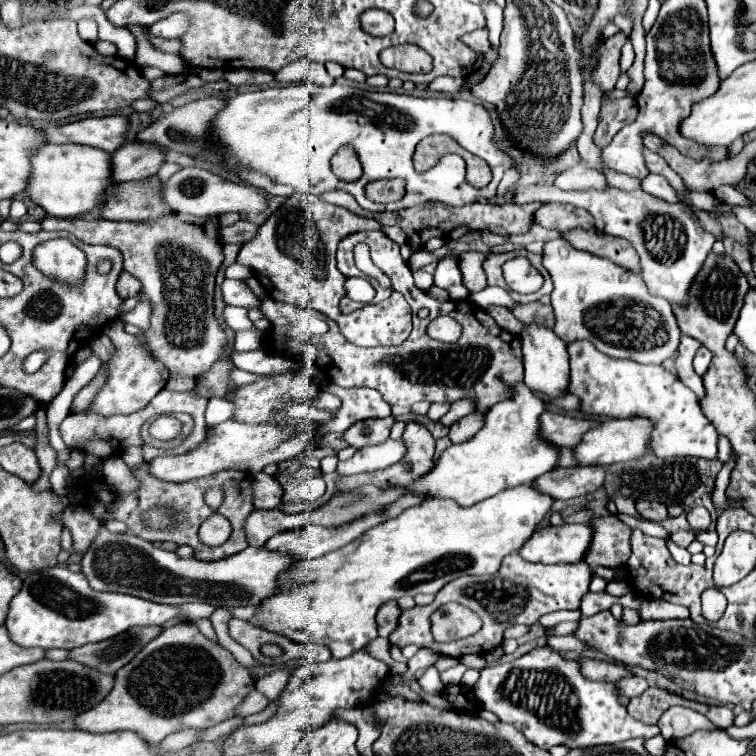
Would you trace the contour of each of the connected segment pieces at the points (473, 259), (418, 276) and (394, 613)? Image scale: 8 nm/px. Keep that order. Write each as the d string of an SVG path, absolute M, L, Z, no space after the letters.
M464 252L460 254L460 268L462 268L462 278L464 284L470 292L478 292L486 288L486 274L484 274L483 264L486 254L482 252Z
M416 270L414 272L414 282L416 282L416 286L420 290L428 290L434 284L434 276L428 274L428 272L424 272L424 270Z
M390 600L388 604L384 604L380 610L378 610L378 634L388 638L390 632L396 628L396 622L398 622L398 614L400 614L400 608L398 608L398 602Z

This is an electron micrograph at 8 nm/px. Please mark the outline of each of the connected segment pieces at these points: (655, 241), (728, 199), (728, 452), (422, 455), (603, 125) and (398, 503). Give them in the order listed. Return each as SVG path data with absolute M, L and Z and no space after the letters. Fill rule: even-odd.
M534 184L516 188L514 202L564 202L586 208L596 218L596 226L610 236L626 238L636 248L650 294L668 300L672 306L686 306L690 284L694 282L694 276L700 272L714 244L714 236L702 230L698 218L686 204L668 204L644 190L624 192L618 188L608 188L604 192L562 192L556 186Z
M722 185L716 190L714 190L714 194L722 200L722 202L726 202L726 204L734 204L734 206L750 206L750 200L742 194L742 192L738 192L733 186L730 185Z
M720 436L720 442L718 442L718 460L720 460L722 464L726 464L726 462L730 460L730 456L732 456L732 446L730 446L730 442L728 442L726 436Z
M410 422L406 424L406 430L404 430L404 436L402 436L404 444L406 444L406 454L400 462L392 464L390 468L384 468L384 470L378 470L378 472L372 472L372 474L358 474L358 476L340 476L338 482L336 482L336 490L338 492L350 492L350 490L356 490L364 484L374 484L378 488L390 488L390 486L406 486L406 484L412 484L414 480L420 480L424 476L424 472L430 472L430 468L434 466L434 438L432 434L426 430L426 426L422 424L416 424L416 422Z
M604 94L604 104L600 110L600 120L598 120L598 130L594 134L594 142L602 148L608 146L610 140L616 136L616 132L630 124L636 116L634 100L632 98L620 98L620 100L606 100Z
M406 492L406 496L398 496L400 500L394 500L394 504L390 504L390 508L384 508L382 512L374 512L374 516L362 516L362 520L354 520L350 524L342 524L342 528L322 528L322 526L316 526L316 524L306 524L306 528L302 530L290 530L290 532L278 532L274 534L264 546L268 550L276 550L276 552L286 552L290 556L294 556L296 560L306 560L306 558L318 558L322 554L328 554L332 550L338 550L346 544L350 544L352 540L356 540L358 536L362 536L364 532L368 532L370 528L374 528L376 524L382 524L386 522L388 518L394 518L398 516L400 512L404 512L406 508L414 506L414 504L420 504L426 500L426 496L414 496L412 492Z

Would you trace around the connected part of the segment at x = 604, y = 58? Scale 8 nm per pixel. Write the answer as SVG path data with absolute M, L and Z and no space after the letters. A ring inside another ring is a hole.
M624 32L614 34L612 38L608 38L604 42L604 46L598 50L598 66L594 70L594 82L604 90L614 90L616 80L620 78L620 66L618 66L618 58L620 58L620 50L622 46L628 42L628 36Z

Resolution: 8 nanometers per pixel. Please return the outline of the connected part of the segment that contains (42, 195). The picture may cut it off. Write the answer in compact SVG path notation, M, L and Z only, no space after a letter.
M44 144L32 156L32 178L26 192L38 206L46 210L46 214L58 218L76 218L92 208L100 208L106 200L106 190L112 184L114 180L108 152L80 144Z

